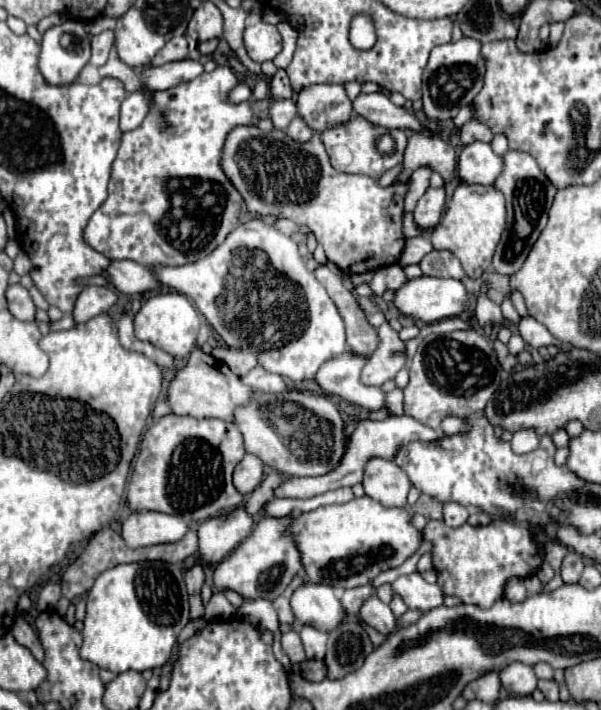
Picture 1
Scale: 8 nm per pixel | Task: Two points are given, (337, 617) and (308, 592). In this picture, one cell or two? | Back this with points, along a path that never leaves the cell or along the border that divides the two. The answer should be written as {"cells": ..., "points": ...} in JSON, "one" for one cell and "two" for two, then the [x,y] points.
{"cells":"one","points":[[322,597]]}

